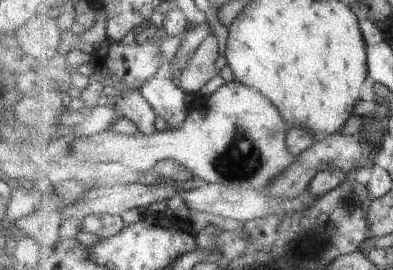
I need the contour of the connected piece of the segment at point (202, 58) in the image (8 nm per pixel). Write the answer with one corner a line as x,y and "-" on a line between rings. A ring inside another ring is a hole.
212,35
202,42
202,46
196,50
196,54
191,58
187,70
179,79
178,84
188,93
196,94
218,74
222,74
218,66
218,40

